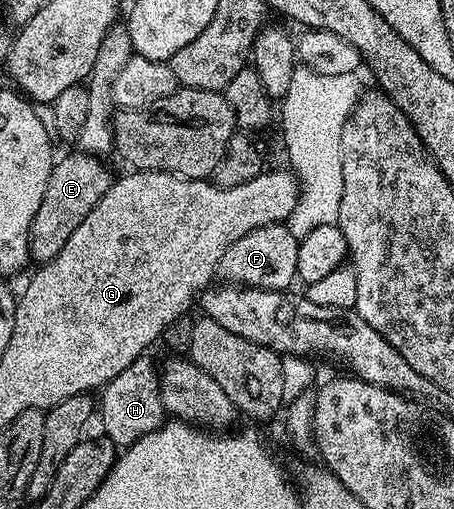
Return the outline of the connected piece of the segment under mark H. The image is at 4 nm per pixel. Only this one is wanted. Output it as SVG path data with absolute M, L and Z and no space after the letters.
M140 357L133 361L133 365L128 365L109 381L107 386L102 388L100 398L97 403L98 418L103 418L102 434L115 443L116 448L126 449L133 446L138 439L153 433L165 422L165 412L163 402L159 396L159 371L157 363L148 357Z

